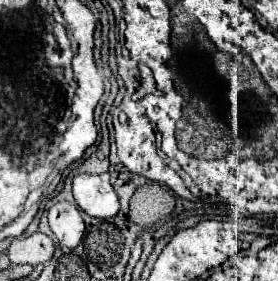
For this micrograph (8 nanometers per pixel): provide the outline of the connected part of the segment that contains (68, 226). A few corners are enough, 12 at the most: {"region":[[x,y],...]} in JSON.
{"region":[[56,202],[48,222],[58,242],[76,248],[84,236],[76,204]]}

